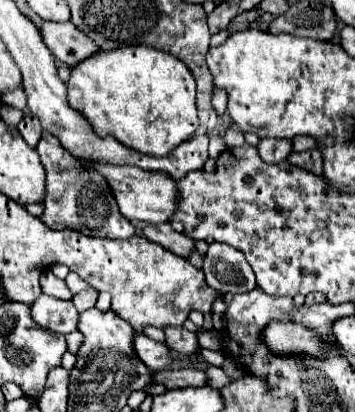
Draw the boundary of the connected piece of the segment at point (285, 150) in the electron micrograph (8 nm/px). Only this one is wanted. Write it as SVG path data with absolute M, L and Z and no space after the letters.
M265 138L259 142L259 156L267 164L279 164L289 158L293 152L293 144L287 138Z

